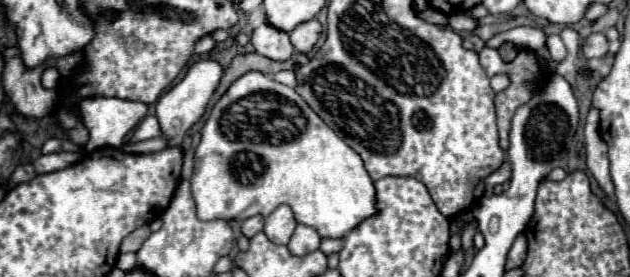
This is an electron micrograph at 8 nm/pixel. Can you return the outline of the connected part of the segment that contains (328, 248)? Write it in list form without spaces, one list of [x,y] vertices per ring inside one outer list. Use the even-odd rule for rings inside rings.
[[[324,238],[322,244],[320,244],[320,250],[322,250],[326,256],[330,256],[330,254],[338,254],[342,246],[344,246],[344,240],[342,240],[342,238],[336,238],[336,240]]]

